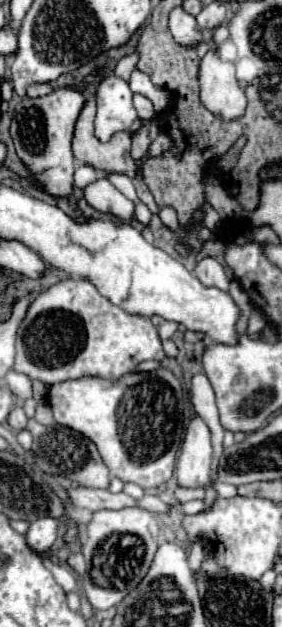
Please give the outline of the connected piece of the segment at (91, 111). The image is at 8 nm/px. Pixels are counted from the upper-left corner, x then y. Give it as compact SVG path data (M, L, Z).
M88 90L84 92L84 108L76 120L72 150L80 162L86 162L98 170L120 172L126 176L134 176L138 166L130 156L130 134L116 132L108 142L100 142L94 134L94 114L96 114L96 100L94 94Z

